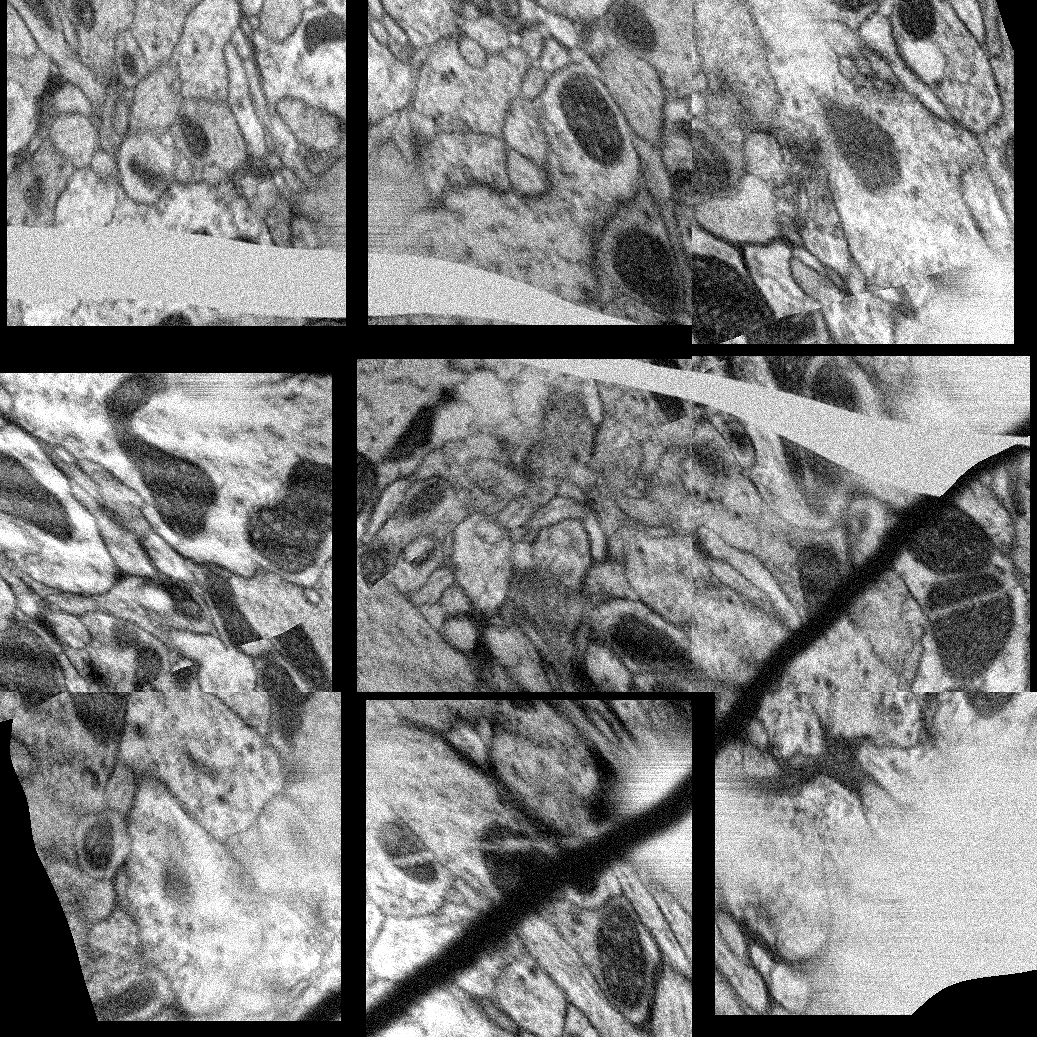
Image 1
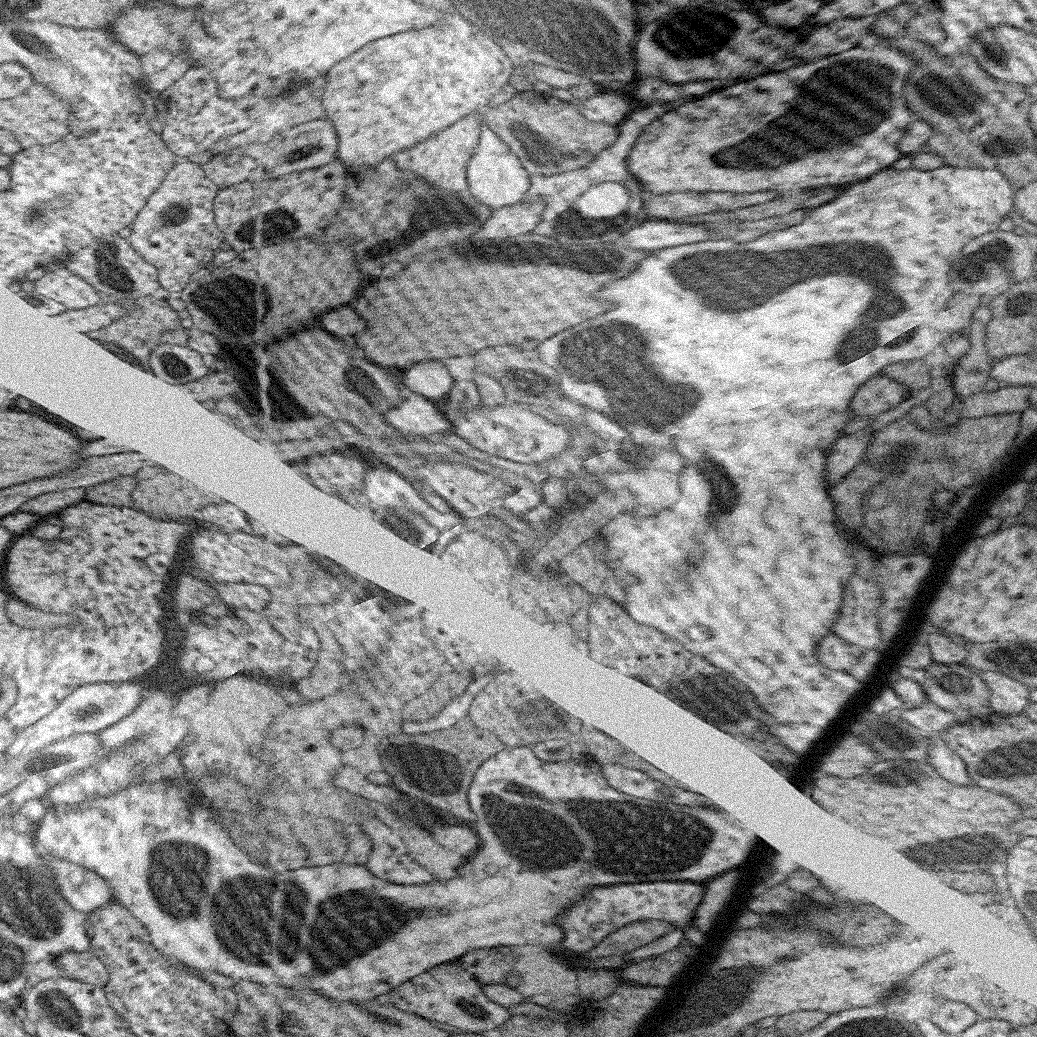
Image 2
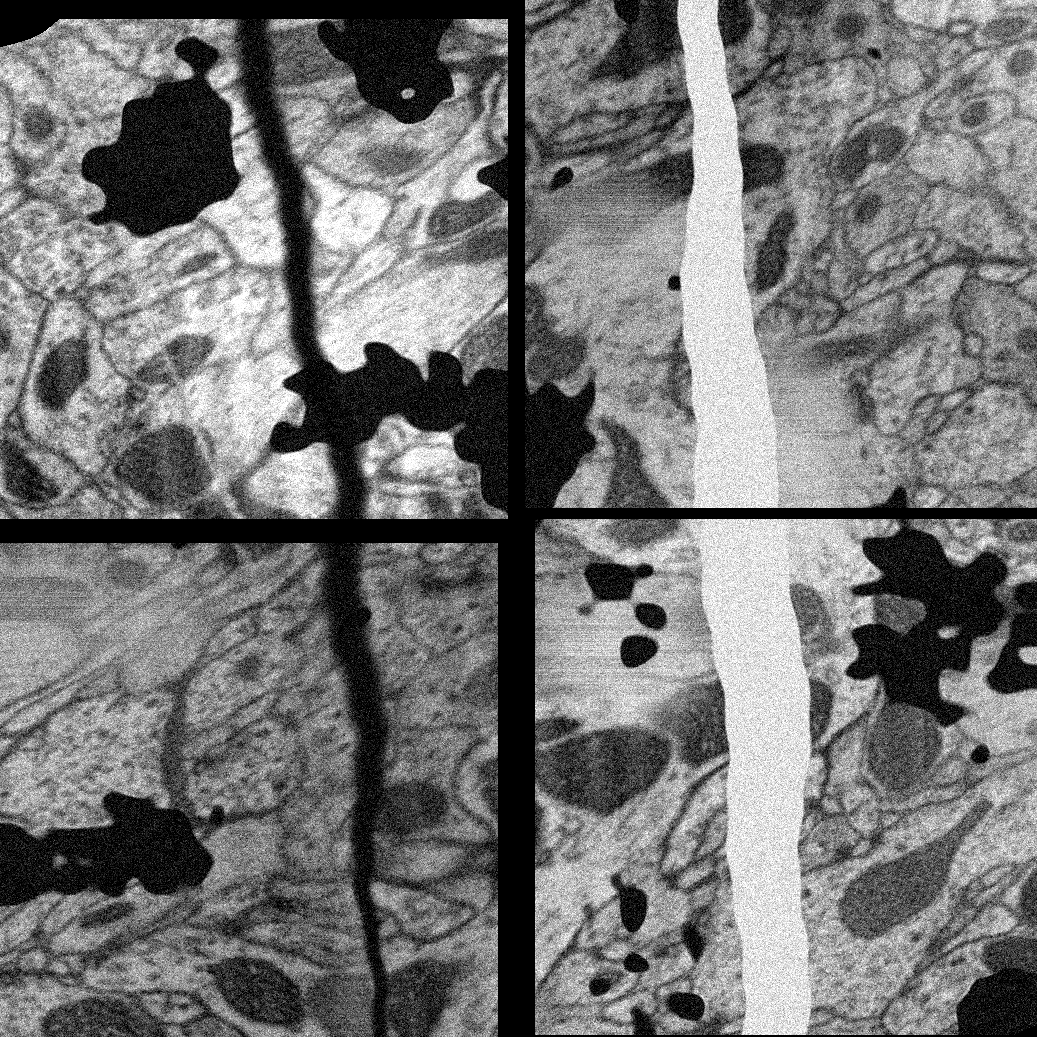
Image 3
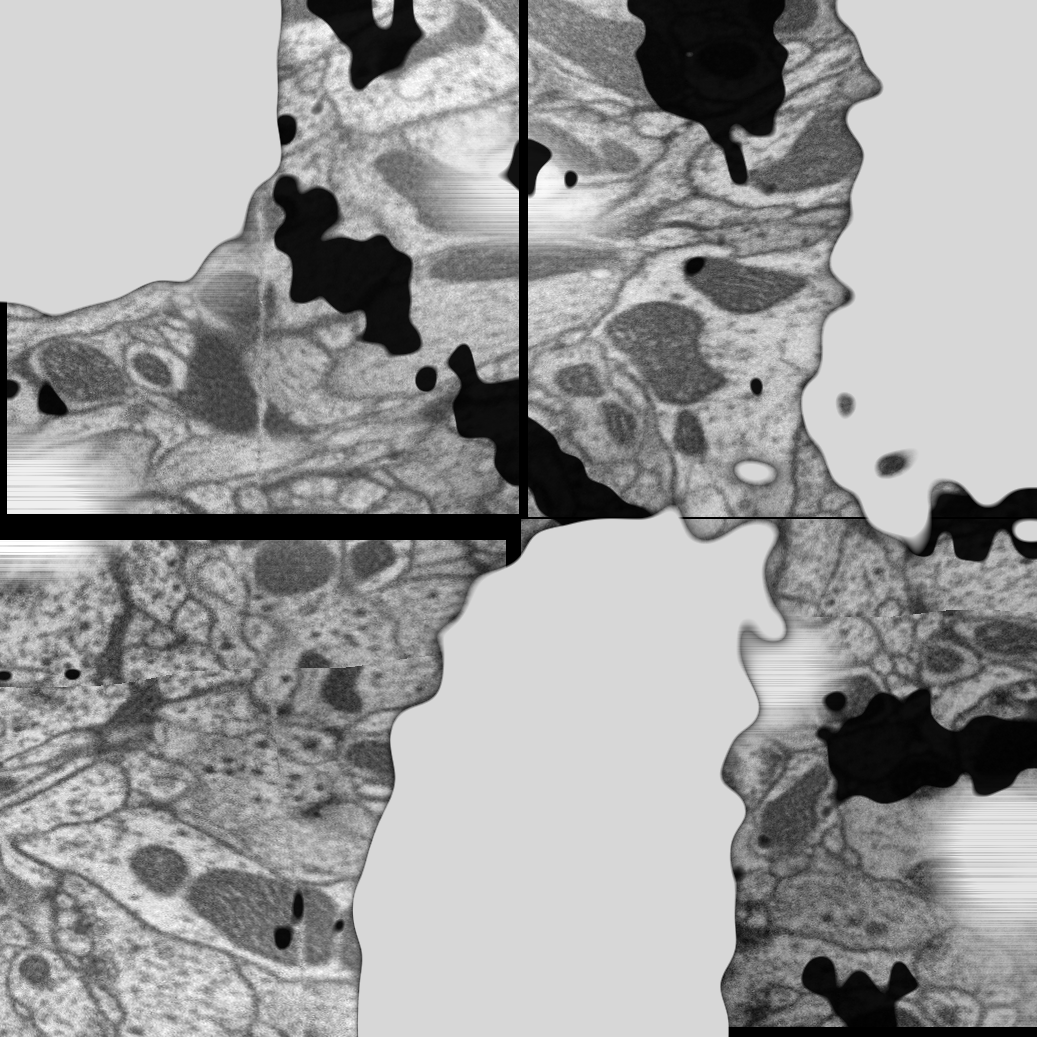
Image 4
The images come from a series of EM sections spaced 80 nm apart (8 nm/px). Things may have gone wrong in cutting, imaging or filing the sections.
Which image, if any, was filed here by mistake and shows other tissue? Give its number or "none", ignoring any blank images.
none

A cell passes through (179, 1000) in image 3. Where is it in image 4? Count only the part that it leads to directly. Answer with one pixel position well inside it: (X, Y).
(90, 794)

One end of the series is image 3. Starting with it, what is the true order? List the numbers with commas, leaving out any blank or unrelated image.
3, 2, 1, 4

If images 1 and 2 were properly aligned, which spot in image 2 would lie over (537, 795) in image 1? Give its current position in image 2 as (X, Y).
(287, 341)

